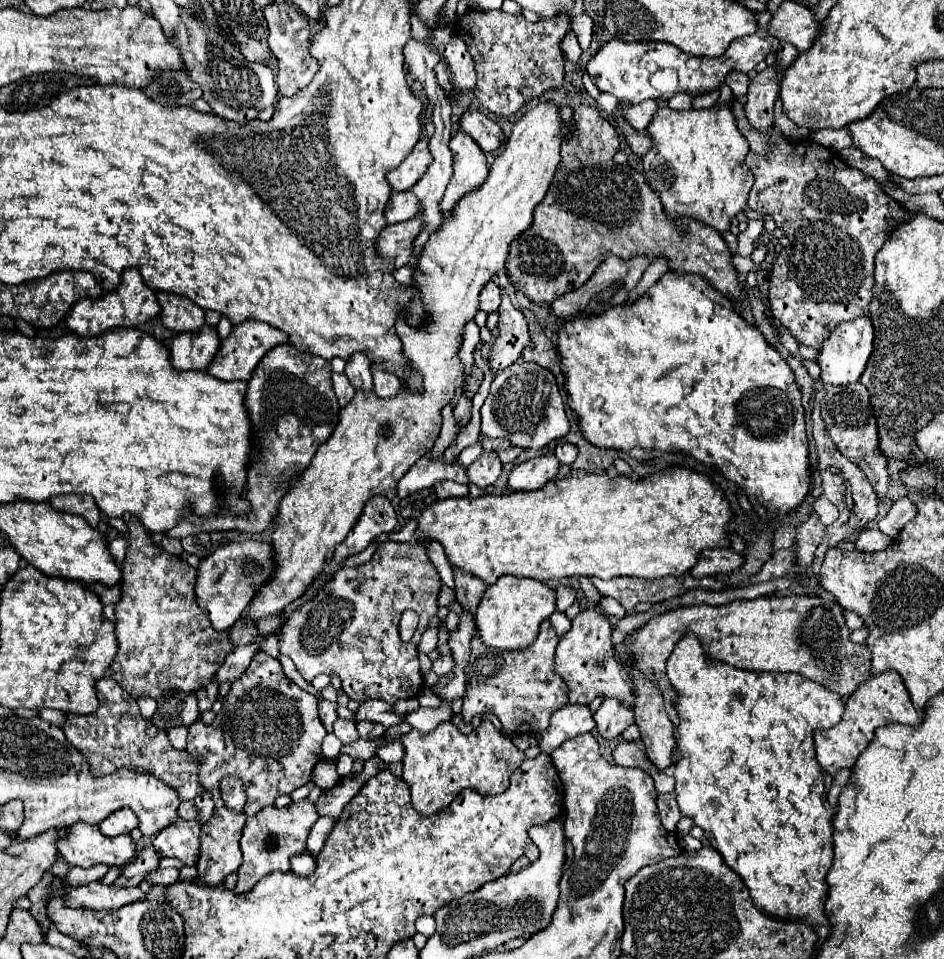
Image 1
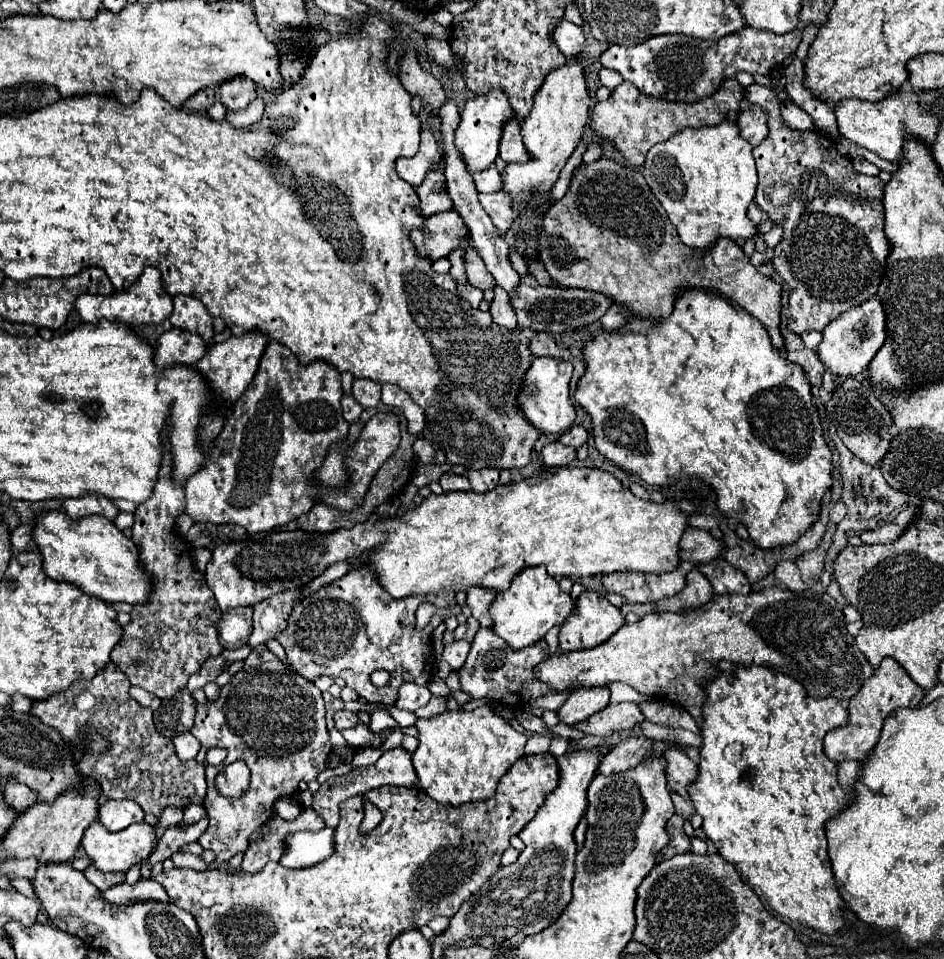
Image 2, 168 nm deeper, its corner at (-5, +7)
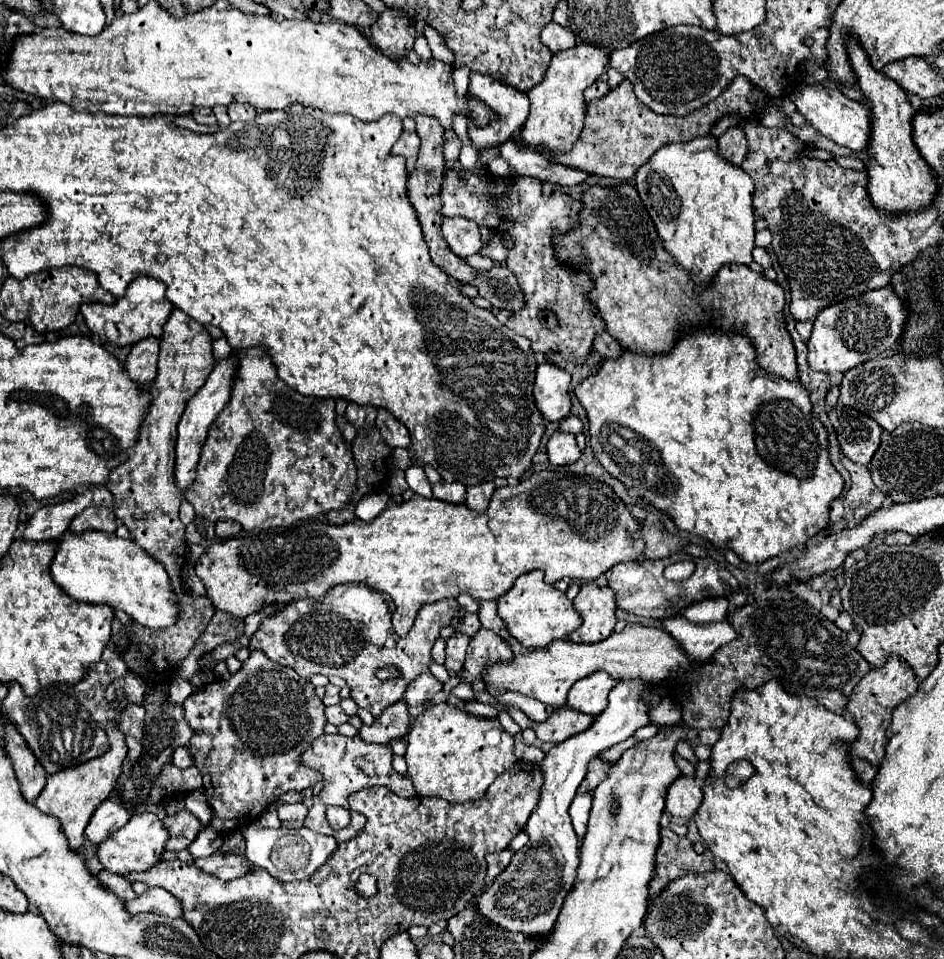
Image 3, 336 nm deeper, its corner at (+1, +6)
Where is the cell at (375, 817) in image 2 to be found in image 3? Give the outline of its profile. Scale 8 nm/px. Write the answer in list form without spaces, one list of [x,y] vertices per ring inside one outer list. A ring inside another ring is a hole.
[[[323,734],[305,753],[303,753],[303,763],[311,769],[321,771],[323,775],[323,791],[319,795],[313,795],[313,807],[309,809],[309,815],[305,817],[305,827],[315,831],[315,833],[323,833],[323,835],[333,835],[338,842],[348,841],[356,837],[364,828],[366,818],[361,813],[352,811],[351,822],[343,829],[333,831],[329,827],[329,823],[325,821],[325,809],[329,805],[341,805],[341,807],[349,808],[349,795],[367,787],[377,787],[377,785],[385,785],[389,787],[393,793],[397,793],[399,797],[413,797],[415,795],[415,787],[411,783],[411,779],[407,775],[401,775],[393,769],[391,765],[393,761],[393,751],[389,751],[389,747],[381,747],[381,745],[369,745],[357,735],[355,737],[346,737],[341,734]]]

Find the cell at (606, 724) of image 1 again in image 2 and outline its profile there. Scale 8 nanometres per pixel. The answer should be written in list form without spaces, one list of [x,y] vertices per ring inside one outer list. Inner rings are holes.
[[[621,702],[621,704],[609,704],[605,710],[593,714],[591,718],[577,722],[575,728],[593,734],[593,736],[603,736],[609,738],[625,728],[633,728],[645,720],[641,708],[633,702]]]

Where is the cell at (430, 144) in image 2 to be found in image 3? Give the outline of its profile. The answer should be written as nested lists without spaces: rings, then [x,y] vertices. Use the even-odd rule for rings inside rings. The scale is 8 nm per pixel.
[[[403,131],[399,141],[393,145],[391,153],[393,155],[403,155],[407,159],[407,171],[413,171],[415,169],[415,159],[419,155],[419,145],[421,145],[421,141],[419,141],[419,135],[415,131],[411,131],[411,133]]]

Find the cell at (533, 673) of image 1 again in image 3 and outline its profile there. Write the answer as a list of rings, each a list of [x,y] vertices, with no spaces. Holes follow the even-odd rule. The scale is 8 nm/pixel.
[[[479,629],[467,647],[465,667],[463,667],[463,681],[473,683],[475,679],[483,677],[487,667],[495,663],[509,663],[513,659],[513,651],[505,639],[499,639],[489,629]]]

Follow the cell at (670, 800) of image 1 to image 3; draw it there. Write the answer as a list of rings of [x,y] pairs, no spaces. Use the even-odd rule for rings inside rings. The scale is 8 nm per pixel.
[[[661,829],[661,843],[655,853],[655,875],[649,883],[651,899],[655,899],[669,881],[687,871],[713,871],[713,857],[697,855],[687,837],[675,835],[671,829]]]

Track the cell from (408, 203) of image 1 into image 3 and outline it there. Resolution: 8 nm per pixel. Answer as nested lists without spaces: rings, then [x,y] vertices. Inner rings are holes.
[[[447,171],[441,185],[443,217],[467,217],[477,225],[505,231],[513,237],[515,247],[511,249],[507,267],[515,273],[525,293],[527,307],[519,315],[511,315],[505,325],[517,335],[527,337],[535,353],[559,351],[569,357],[587,357],[595,335],[605,329],[597,307],[587,299],[587,293],[591,291],[591,279],[585,273],[577,273],[561,265],[551,249],[551,237],[555,231],[567,233],[569,229],[577,227],[579,209],[581,201],[571,199],[561,191],[553,191],[549,197],[543,197],[541,181],[531,177],[513,177],[501,181],[495,177],[479,177],[467,171]],[[541,309],[551,309],[559,319],[559,327],[553,331],[545,329],[537,319]]]

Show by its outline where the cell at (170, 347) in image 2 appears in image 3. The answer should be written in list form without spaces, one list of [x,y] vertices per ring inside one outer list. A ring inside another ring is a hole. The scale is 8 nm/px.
[[[147,337],[135,343],[125,363],[129,377],[139,385],[151,383],[157,375],[158,355],[159,337]]]

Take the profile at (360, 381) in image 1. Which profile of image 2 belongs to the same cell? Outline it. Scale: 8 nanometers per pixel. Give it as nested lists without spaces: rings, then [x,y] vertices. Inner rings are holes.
[[[353,382],[353,398],[363,408],[375,408],[381,402],[381,386],[373,382]]]

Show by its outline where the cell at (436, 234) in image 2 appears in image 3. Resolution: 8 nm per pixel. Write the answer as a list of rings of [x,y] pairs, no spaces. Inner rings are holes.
[[[449,217],[441,223],[443,239],[449,243],[449,249],[459,257],[469,257],[481,249],[479,225],[471,219]]]

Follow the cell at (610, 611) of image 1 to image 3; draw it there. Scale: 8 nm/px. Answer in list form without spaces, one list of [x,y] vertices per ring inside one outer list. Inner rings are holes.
[[[675,615],[671,619],[661,619],[661,623],[665,631],[671,633],[695,661],[707,661],[715,649],[737,637],[727,621],[695,625],[683,615]]]

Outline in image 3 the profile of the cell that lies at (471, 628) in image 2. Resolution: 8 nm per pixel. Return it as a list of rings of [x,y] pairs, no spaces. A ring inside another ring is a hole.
[[[467,613],[465,619],[463,619],[463,623],[457,627],[457,631],[473,637],[473,635],[479,631],[479,627],[481,627],[481,623],[479,623],[479,619],[477,619],[477,613]]]

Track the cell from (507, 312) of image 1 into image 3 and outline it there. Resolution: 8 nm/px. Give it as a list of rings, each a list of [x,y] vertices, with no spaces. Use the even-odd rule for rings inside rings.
[[[445,129],[445,135],[443,135],[445,163],[459,161],[459,153],[461,153],[461,139],[457,137],[457,133],[453,129]]]

